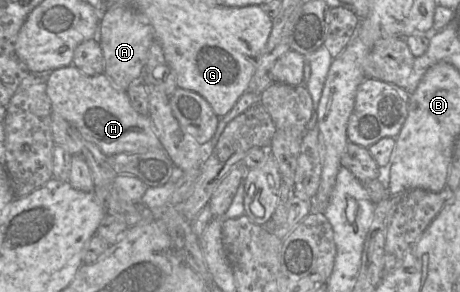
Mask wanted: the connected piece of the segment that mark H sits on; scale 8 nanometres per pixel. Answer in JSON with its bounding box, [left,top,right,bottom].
[46,64,162,156]

